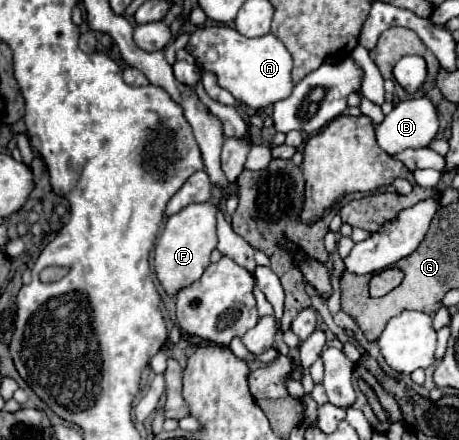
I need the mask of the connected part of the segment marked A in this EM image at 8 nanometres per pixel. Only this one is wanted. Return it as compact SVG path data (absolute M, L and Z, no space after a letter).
M198 27L190 35L190 45L194 45L194 57L204 65L206 71L218 75L220 87L228 89L238 103L244 103L252 109L266 109L280 99L286 99L292 89L292 55L284 43L272 33L264 37L244 37L230 27Z

